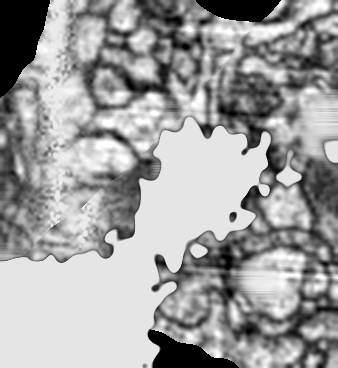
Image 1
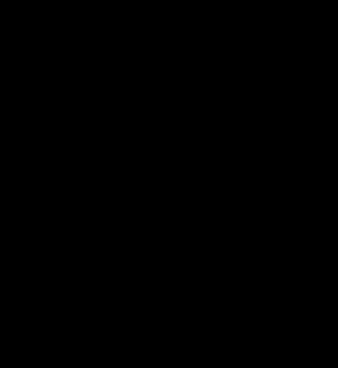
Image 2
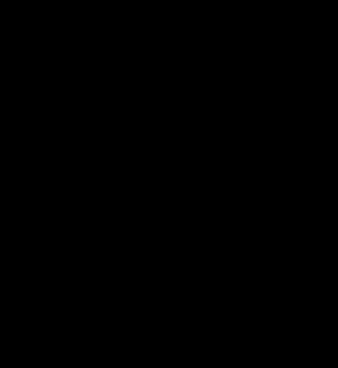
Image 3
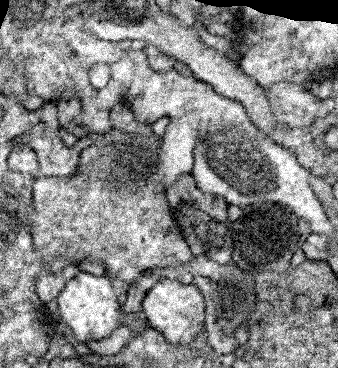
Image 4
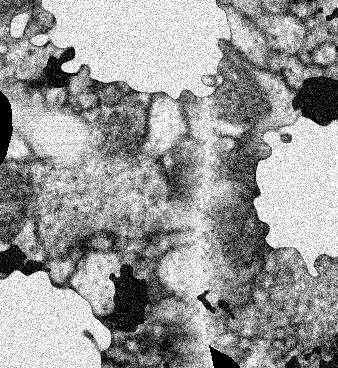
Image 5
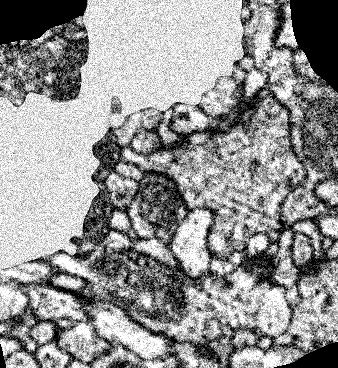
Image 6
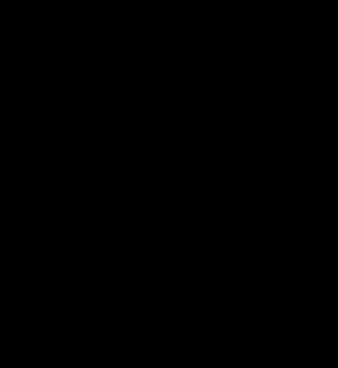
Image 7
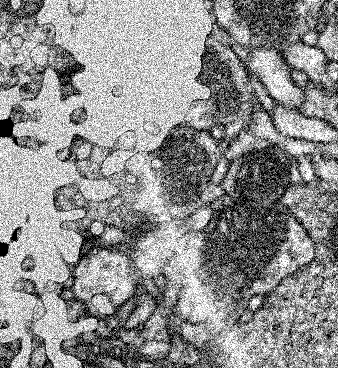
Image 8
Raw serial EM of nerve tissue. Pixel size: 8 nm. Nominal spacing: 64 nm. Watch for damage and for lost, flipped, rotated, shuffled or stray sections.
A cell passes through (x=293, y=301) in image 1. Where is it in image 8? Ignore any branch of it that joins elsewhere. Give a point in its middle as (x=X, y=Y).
(x=105, y=279)

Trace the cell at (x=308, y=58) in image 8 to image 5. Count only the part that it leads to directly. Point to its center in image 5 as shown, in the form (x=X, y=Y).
(x=285, y=33)

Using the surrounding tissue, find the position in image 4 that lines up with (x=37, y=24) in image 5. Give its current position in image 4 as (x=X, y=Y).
(x=63, y=41)

